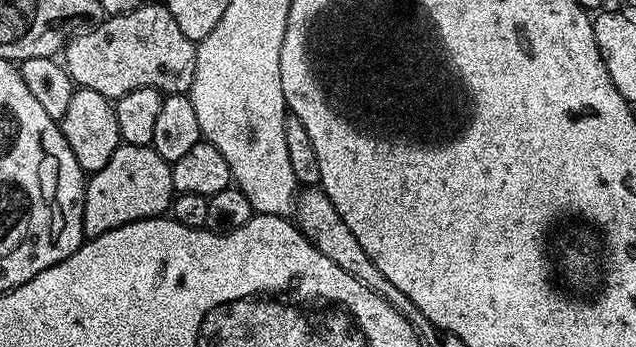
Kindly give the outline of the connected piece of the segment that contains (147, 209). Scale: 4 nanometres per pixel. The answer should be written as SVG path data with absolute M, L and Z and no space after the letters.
M119 145L112 159L99 173L85 182L86 198L82 201L82 231L87 238L99 237L116 227L143 221L149 217L161 217L171 208L176 196L172 183L171 162L165 161L155 149L148 145Z

